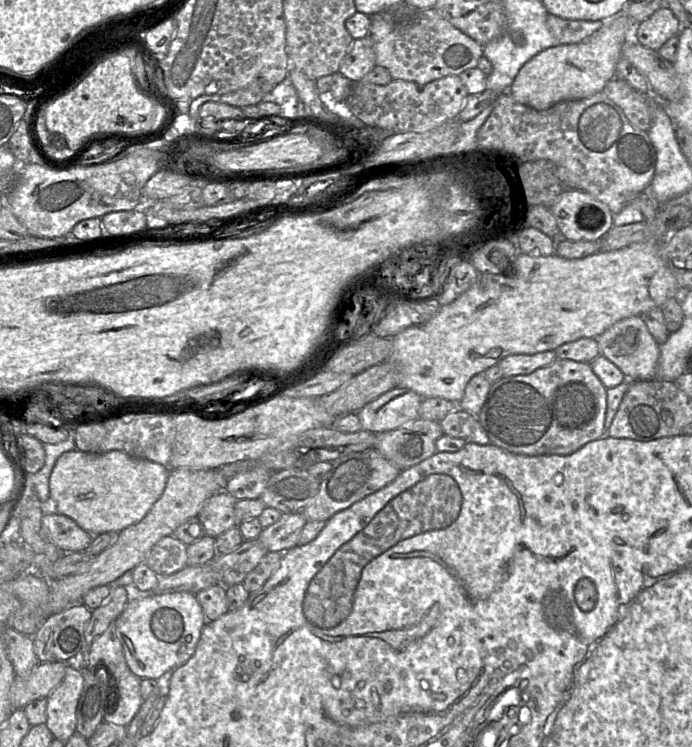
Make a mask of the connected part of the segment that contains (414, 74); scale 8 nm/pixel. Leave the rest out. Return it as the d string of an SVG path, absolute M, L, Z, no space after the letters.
M433 7L413 10L411 17L401 22L396 22L389 13L376 13L369 17L371 22L368 35L373 41L376 66L386 68L392 80L404 80L424 85L449 75L459 76L465 70L475 68L483 55L482 45L454 27Z

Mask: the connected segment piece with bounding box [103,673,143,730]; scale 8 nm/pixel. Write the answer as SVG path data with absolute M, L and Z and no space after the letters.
M130 673L119 680L114 680L114 691L118 702L112 714L104 714L103 721L120 729L126 729L138 713L143 702L140 696L141 679Z

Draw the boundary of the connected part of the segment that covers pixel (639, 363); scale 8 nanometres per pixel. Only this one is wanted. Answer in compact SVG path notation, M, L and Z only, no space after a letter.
M640 316L622 319L597 338L600 354L616 365L629 381L652 380L660 355L660 345L656 343Z

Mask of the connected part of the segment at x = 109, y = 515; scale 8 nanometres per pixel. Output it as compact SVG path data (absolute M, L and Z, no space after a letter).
M72 450L55 463L49 479L49 509L72 519L92 536L121 532L141 521L164 492L170 468L125 452Z

